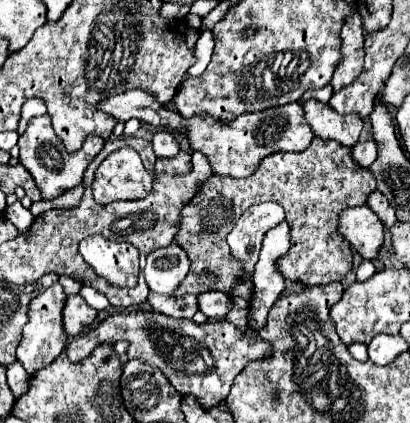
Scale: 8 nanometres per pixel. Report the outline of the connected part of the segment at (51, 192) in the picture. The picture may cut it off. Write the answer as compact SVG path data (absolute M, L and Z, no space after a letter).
M47 114L43 116L35 116L29 120L27 130L19 136L19 162L31 172L31 176L37 182L37 188L43 196L43 200L53 200L57 196L61 196L63 192L79 186L83 182L83 174L87 170L87 166L93 162L93 158L101 152L105 140L99 136L89 136L83 144L83 148L75 154L65 152L61 140L55 136L53 128L51 128L51 118Z

